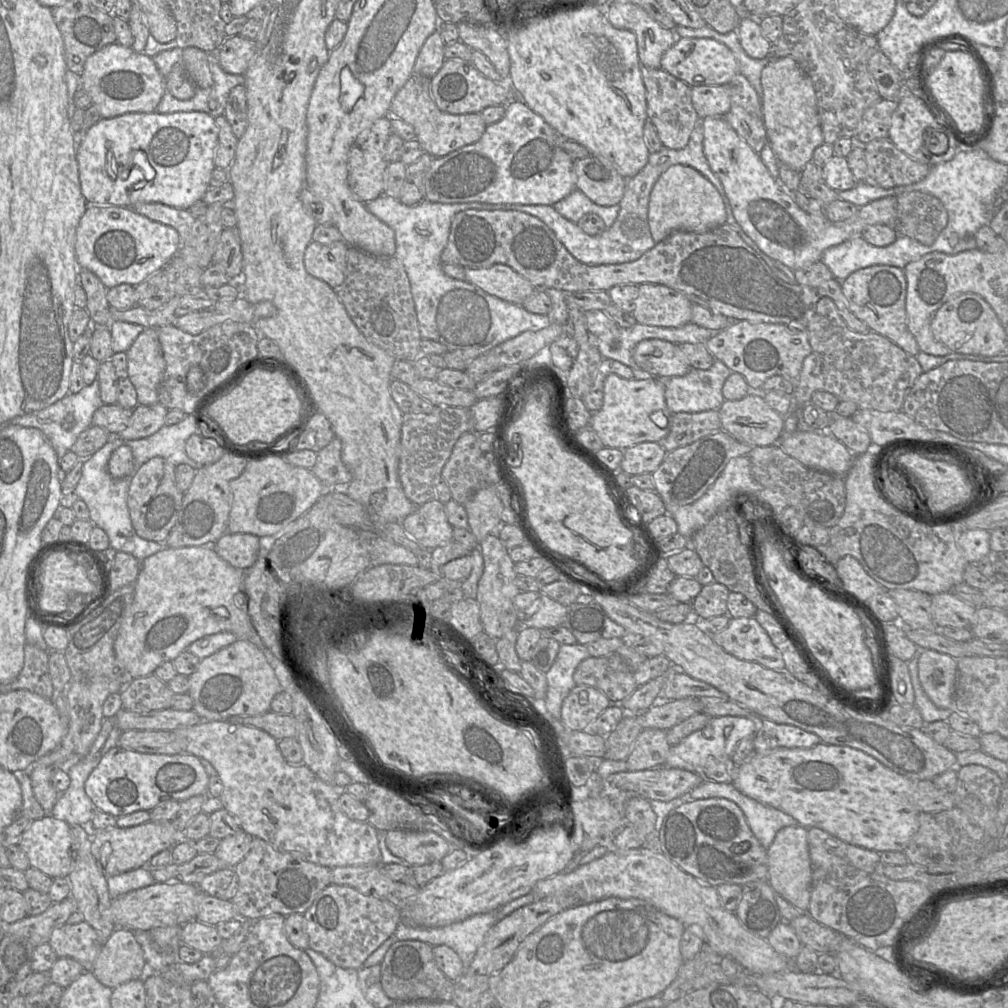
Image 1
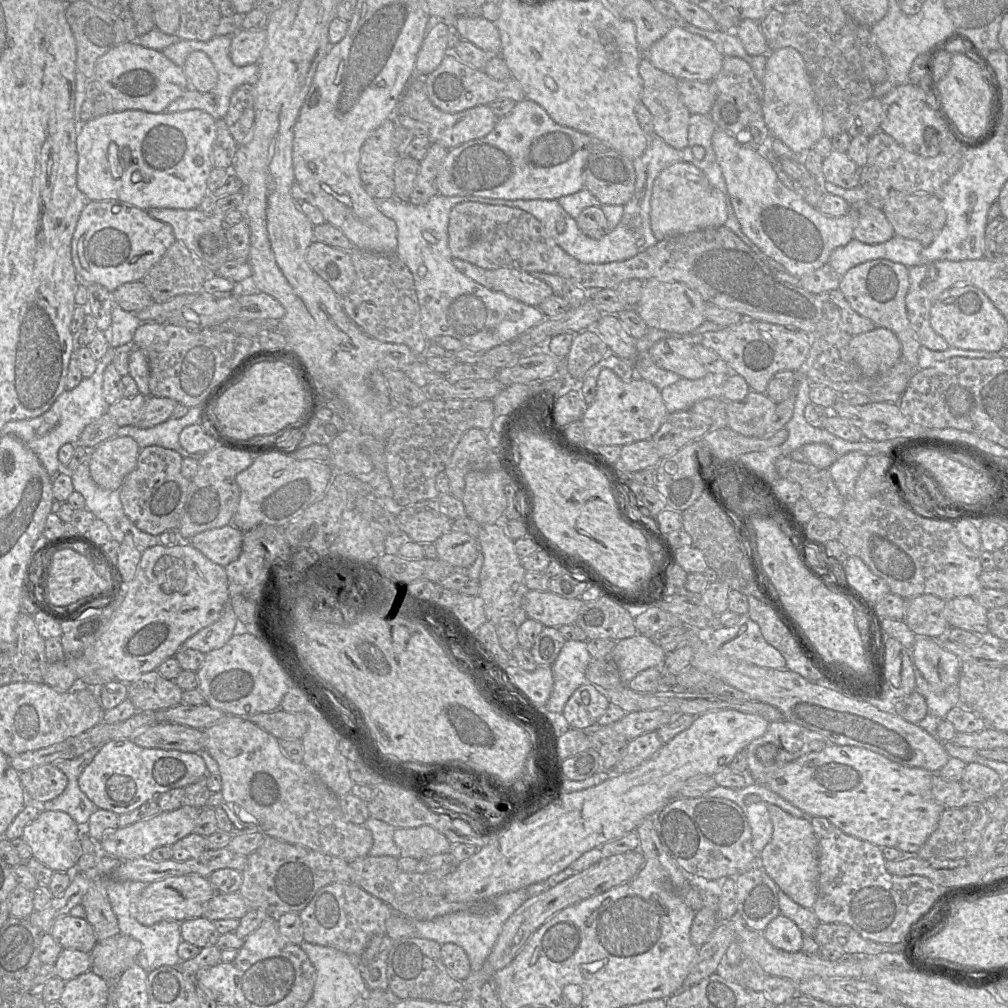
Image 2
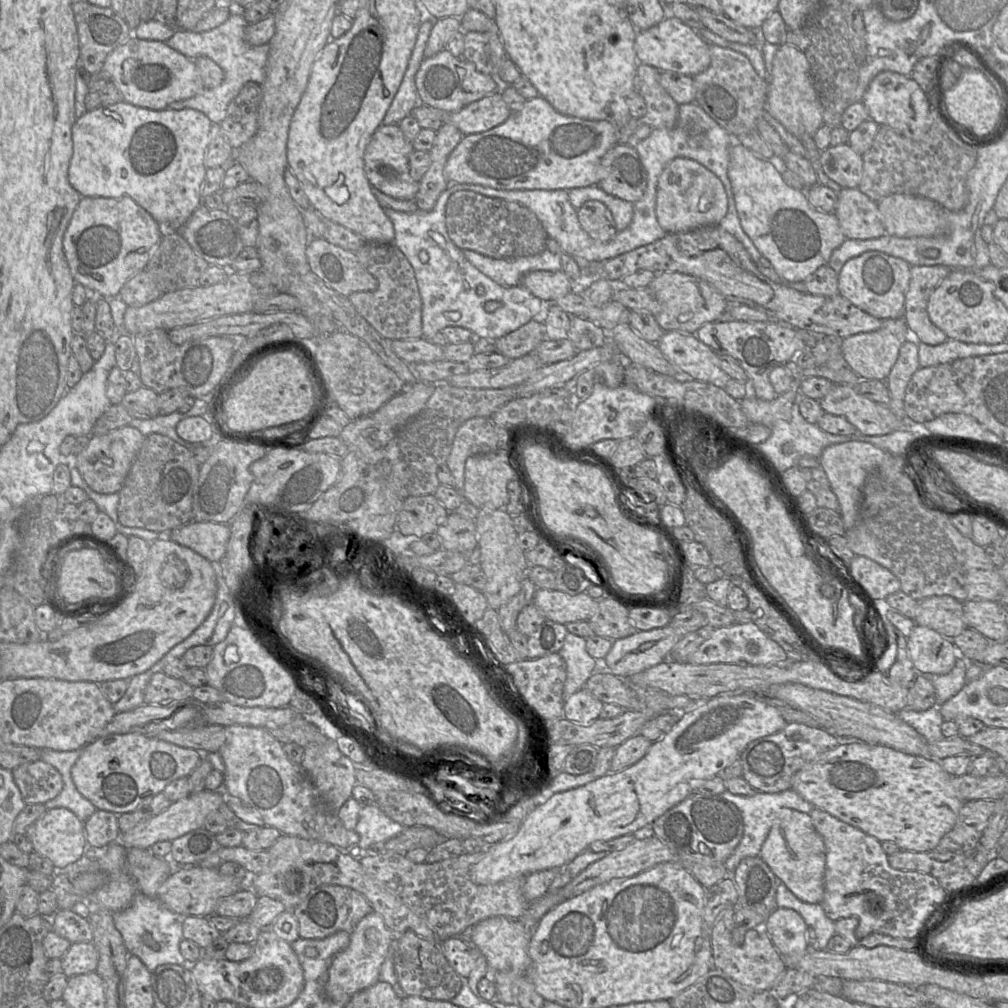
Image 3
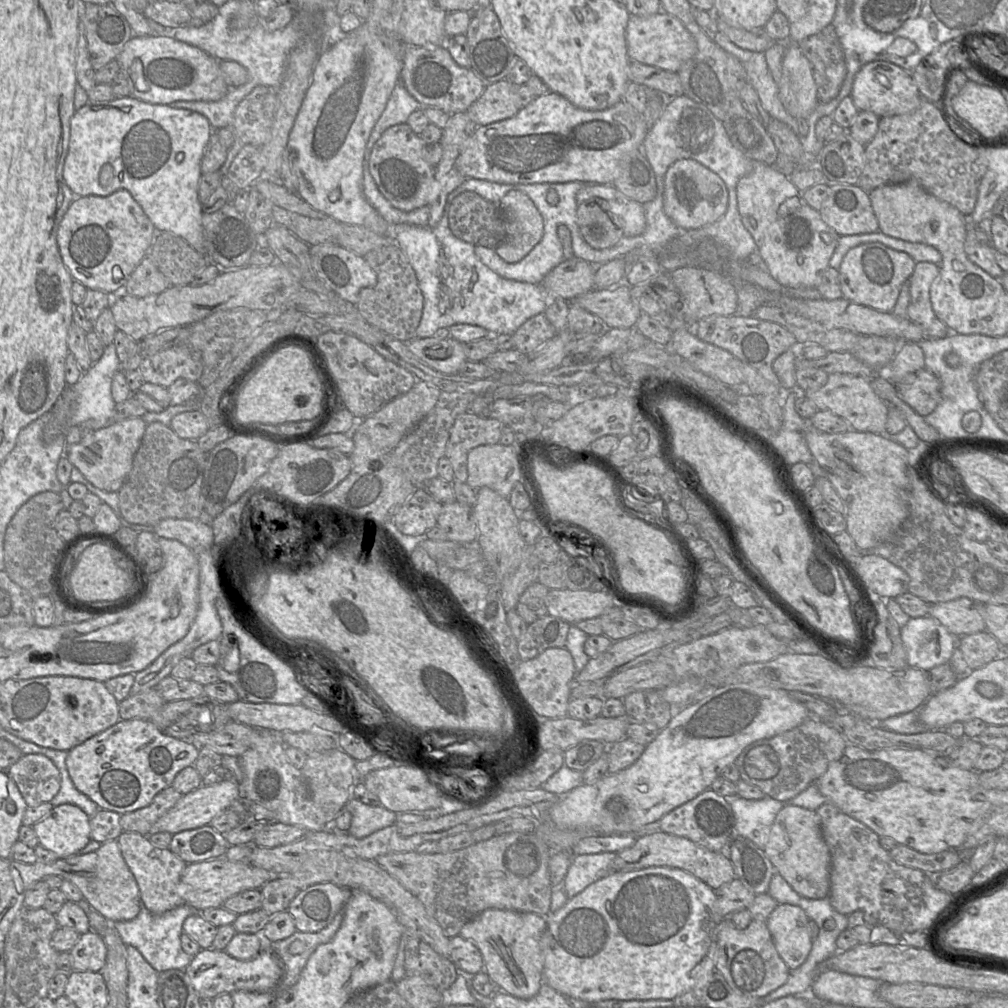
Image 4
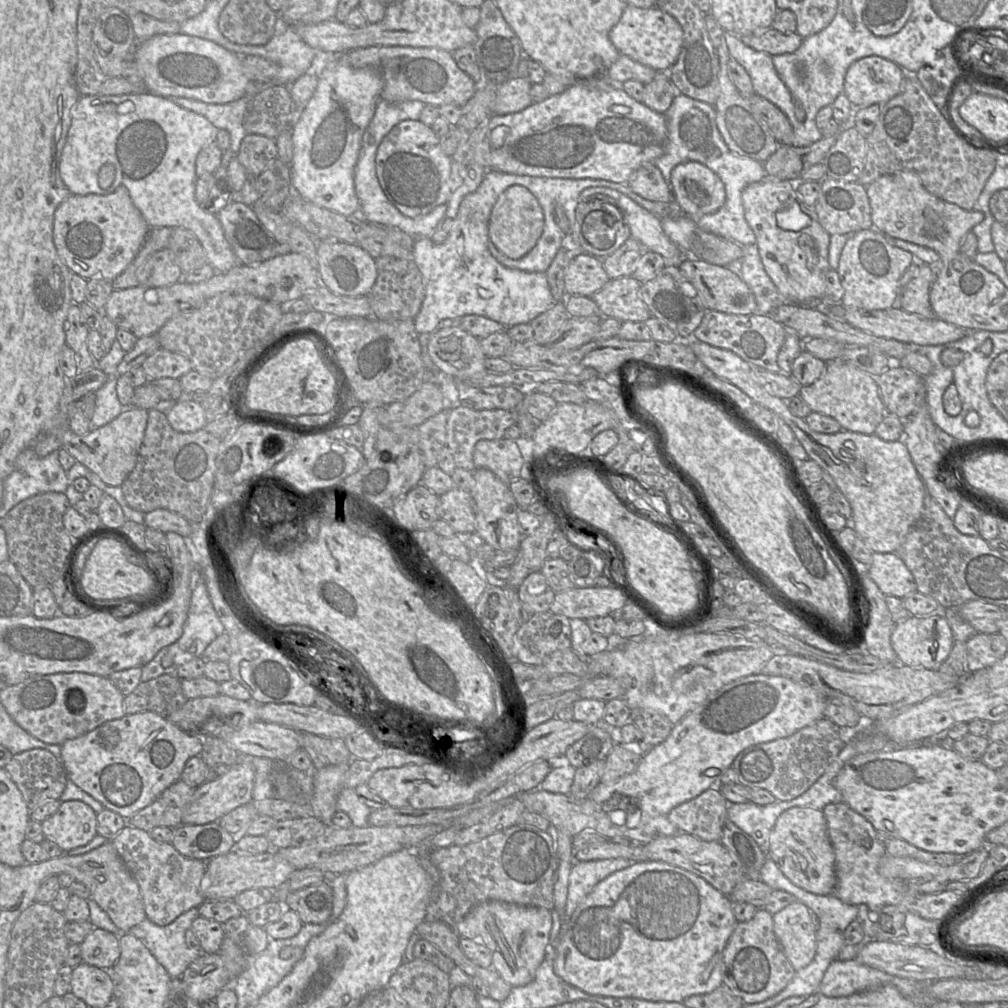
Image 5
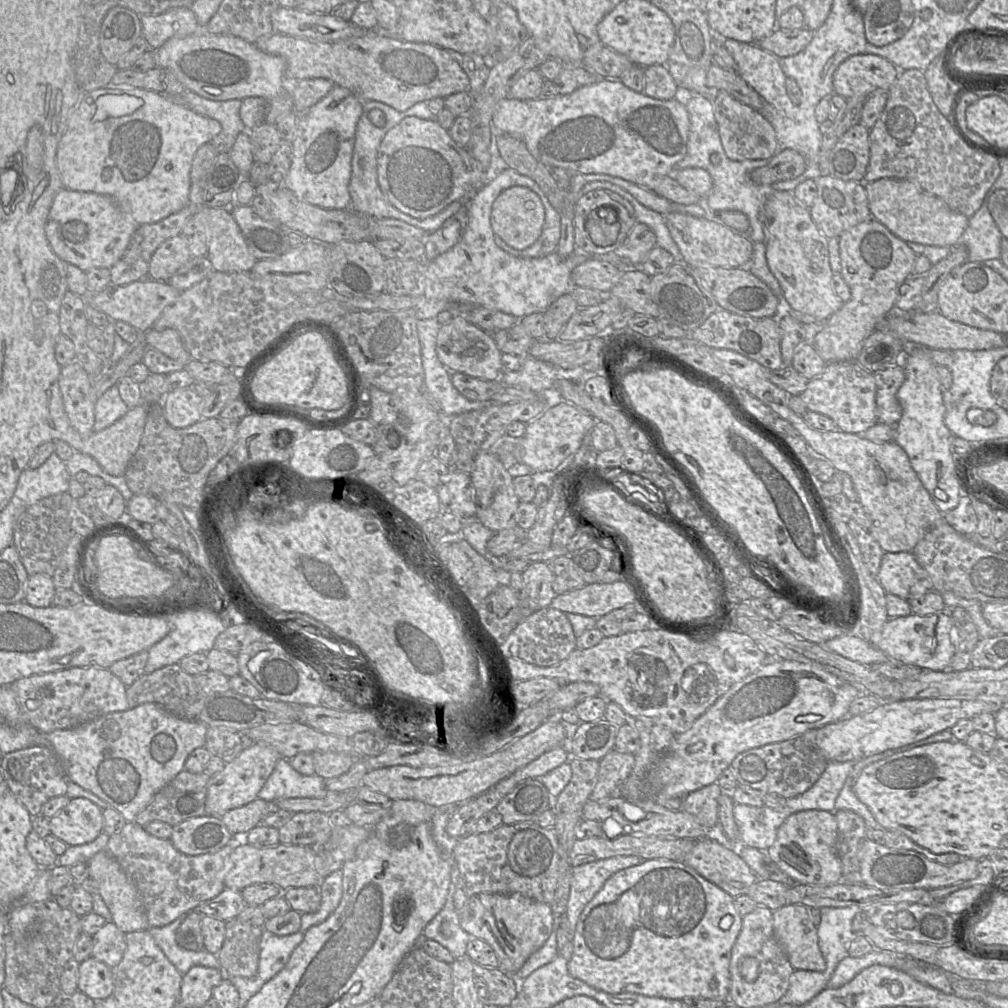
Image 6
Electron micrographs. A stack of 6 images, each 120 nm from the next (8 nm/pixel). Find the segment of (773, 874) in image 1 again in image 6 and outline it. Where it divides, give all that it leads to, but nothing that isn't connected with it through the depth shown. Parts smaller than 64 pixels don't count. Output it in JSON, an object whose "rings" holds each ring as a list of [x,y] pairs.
{"rings":[[[803,810],[791,814],[778,828],[776,839],[766,854],[769,862],[787,874],[794,884],[828,886],[842,881],[842,862],[838,851],[838,827],[834,812]]]}

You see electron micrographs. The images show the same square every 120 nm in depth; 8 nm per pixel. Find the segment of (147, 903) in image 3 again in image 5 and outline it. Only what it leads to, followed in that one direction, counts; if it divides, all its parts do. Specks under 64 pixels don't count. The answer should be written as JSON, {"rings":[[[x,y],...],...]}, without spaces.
{"rings":[[[198,907],[179,915],[166,926],[154,924],[148,918],[133,926],[127,933],[140,939],[170,977],[179,978],[201,954],[186,945],[185,932],[199,916]]]}

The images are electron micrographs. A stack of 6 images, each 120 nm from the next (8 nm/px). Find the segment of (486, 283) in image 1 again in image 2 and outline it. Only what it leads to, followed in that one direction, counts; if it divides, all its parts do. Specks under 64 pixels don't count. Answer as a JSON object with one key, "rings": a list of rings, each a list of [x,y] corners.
{"rings":[[[514,267],[487,270],[490,288],[530,306],[538,306],[554,292],[543,280]]]}

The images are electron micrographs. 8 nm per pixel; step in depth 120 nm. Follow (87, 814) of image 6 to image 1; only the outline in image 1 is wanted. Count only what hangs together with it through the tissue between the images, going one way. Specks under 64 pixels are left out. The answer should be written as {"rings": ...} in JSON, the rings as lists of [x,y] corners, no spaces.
{"rings":[[[46,814],[31,824],[22,833],[18,843],[28,857],[30,867],[36,868],[51,878],[67,878],[73,866],[71,826]]]}

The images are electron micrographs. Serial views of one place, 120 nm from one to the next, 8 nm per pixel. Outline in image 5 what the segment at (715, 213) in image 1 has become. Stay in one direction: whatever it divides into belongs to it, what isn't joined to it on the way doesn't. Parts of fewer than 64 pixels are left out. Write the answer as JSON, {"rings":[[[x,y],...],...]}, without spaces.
{"rings":[[[687,161],[676,165],[670,175],[673,203],[679,213],[697,220],[706,214],[719,210],[725,203],[725,187],[719,176],[705,165]]]}

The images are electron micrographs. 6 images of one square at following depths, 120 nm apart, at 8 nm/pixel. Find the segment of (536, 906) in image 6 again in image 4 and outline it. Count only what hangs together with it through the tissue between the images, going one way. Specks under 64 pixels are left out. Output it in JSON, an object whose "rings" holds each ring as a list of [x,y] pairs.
{"rings":[[[491,908],[469,920],[459,936],[473,942],[480,950],[484,969],[495,985],[520,999],[534,997],[543,983],[543,953],[540,939],[547,927],[546,916]]]}

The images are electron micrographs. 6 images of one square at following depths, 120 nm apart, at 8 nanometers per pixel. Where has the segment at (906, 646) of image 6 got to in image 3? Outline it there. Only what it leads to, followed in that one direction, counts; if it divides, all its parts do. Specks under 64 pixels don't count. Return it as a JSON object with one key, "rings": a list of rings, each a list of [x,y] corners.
{"rings":[[[915,625],[907,638],[907,650],[920,674],[947,674],[960,656],[950,639],[920,625]]]}

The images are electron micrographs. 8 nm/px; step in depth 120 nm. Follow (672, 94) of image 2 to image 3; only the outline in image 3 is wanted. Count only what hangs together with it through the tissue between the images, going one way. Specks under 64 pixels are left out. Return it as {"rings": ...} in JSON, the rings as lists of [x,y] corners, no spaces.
{"rings":[[[639,63],[637,67],[638,91],[643,96],[647,112],[641,123],[652,128],[672,129],[679,116],[679,105],[659,83],[659,70]]]}

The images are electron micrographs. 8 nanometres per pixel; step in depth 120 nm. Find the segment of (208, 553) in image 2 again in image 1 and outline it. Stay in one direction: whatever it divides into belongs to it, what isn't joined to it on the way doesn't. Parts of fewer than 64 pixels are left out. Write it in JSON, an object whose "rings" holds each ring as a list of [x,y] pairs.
{"rings":[[[226,532],[212,546],[233,567],[245,570],[257,560],[260,538],[249,533]]]}

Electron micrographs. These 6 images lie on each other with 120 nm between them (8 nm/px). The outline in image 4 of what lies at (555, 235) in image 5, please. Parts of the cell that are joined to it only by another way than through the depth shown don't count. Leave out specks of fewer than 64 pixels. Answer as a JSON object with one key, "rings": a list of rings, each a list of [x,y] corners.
{"rings":[[[545,213],[544,234],[541,241],[518,263],[505,262],[493,248],[476,246],[478,259],[500,277],[541,285],[544,278],[564,261],[563,246],[556,239],[557,223],[552,222],[551,214]]]}

